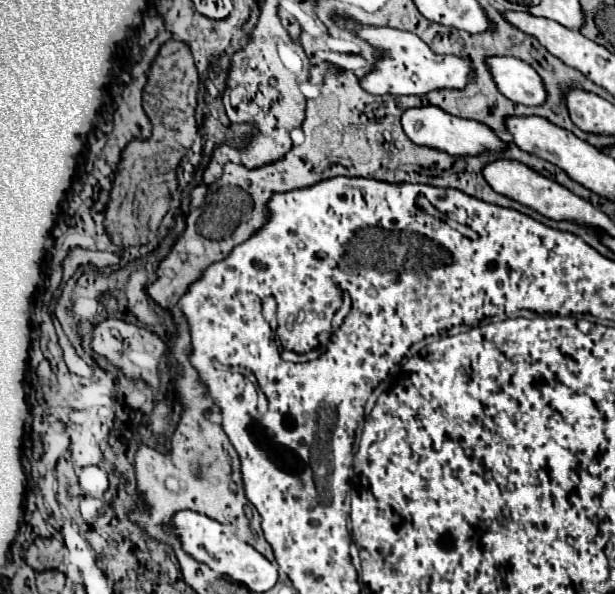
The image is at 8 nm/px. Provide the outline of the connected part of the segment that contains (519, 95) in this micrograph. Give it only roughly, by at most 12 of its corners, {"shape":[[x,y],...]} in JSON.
{"shape":[[489,57],[499,91],[523,105],[545,103],[543,79],[515,57]]}

